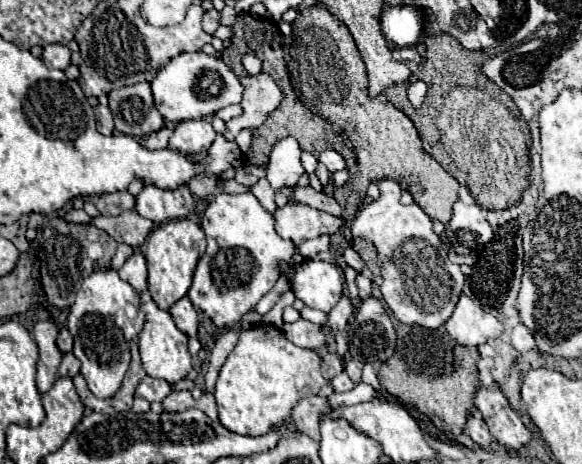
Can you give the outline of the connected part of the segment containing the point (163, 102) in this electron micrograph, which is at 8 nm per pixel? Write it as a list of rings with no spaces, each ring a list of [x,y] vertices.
[[[199,50],[199,52],[175,56],[155,76],[155,80],[151,82],[151,90],[153,90],[157,110],[163,114],[163,118],[167,122],[179,122],[179,120],[203,118],[203,116],[215,114],[217,110],[229,104],[239,104],[245,88],[221,58],[209,56]]]

